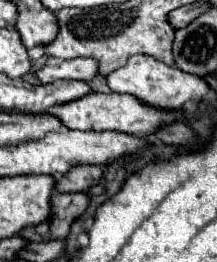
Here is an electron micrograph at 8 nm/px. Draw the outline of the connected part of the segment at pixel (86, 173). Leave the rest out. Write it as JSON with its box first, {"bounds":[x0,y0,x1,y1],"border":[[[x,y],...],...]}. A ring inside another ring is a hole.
{"bounds":[55,165,103,193],"border":[[[99,165],[71,167],[71,171],[63,173],[61,177],[55,177],[55,191],[59,191],[59,193],[85,191],[91,185],[99,183],[101,177],[103,177],[103,169]]]}

